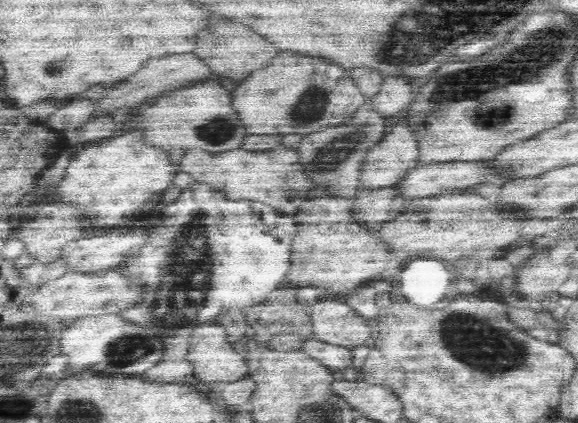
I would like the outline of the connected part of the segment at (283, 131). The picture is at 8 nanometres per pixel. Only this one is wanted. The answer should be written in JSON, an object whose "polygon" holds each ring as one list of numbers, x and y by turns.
{"polygon":[[278,52,270,66,254,70,246,80,242,80,230,94,232,110,236,118,246,124,242,130,248,135,286,136,298,134,305,137,313,132,350,124,359,108,367,102,356,88,344,78,344,70,330,66,324,60]]}

